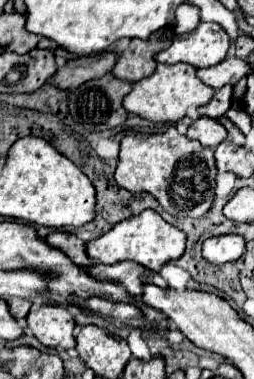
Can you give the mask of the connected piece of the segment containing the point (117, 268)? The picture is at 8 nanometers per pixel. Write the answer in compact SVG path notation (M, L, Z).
M119 261L115 265L97 263L91 267L85 267L85 273L89 273L93 279L99 279L99 281L113 281L123 285L131 297L141 295L141 283L155 283L159 287L167 287L167 281L159 273L149 271L143 265L137 265L133 261Z

